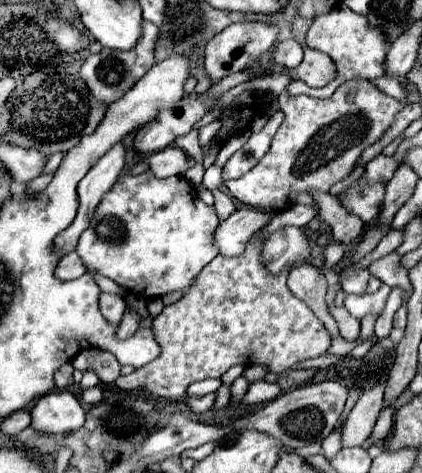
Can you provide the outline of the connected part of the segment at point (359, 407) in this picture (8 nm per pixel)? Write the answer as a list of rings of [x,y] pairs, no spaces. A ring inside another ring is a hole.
[[[377,385],[371,391],[363,393],[341,429],[341,445],[343,447],[361,445],[371,435],[371,429],[377,421],[381,407],[383,407],[383,387]]]

